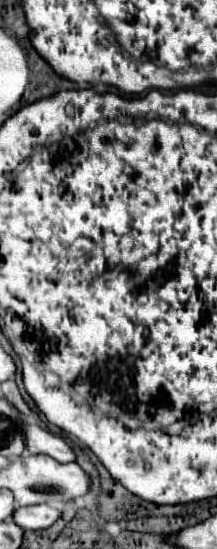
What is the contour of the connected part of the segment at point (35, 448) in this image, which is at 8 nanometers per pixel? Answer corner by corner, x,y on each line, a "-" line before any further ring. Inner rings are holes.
25,424
23,432
27,438
27,452
29,454
47,454
61,464
75,462
77,456
73,452
73,448
65,442
65,438
51,434
49,430
43,430
37,424

